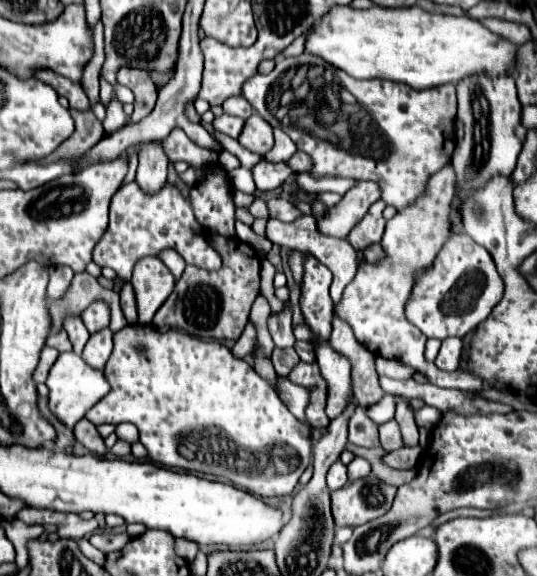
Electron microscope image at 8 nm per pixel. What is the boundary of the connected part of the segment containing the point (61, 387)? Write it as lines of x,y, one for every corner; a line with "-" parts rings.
75,352
59,354
57,362
49,370
45,384
49,388
49,398
47,398
49,410
69,430
73,430
73,426
87,414
87,410
95,406
95,402
99,402
99,398
103,398
109,392
109,384
103,376
103,370
91,370
91,366
87,366
83,358

